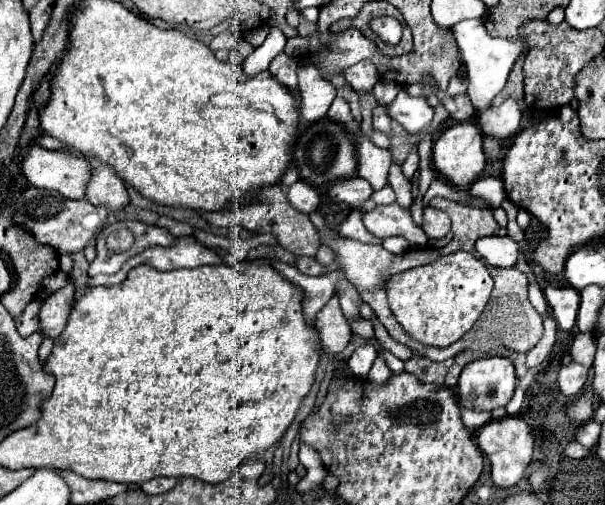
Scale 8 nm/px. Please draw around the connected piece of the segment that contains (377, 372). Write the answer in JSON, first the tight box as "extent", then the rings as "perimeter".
{"extent":[367,355,391,383],"perimeter":[[[377,355],[377,359],[375,359],[375,363],[373,363],[373,367],[371,367],[371,371],[369,371],[367,379],[369,379],[369,381],[383,383],[383,381],[387,381],[389,377],[391,377],[391,369],[387,367],[385,359],[383,359],[381,355]]]}

